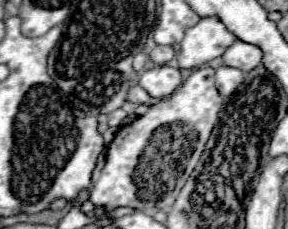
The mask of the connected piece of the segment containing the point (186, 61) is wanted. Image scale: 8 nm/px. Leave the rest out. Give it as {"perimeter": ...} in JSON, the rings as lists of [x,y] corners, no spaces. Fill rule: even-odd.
{"perimeter":[[[215,17],[201,19],[195,27],[191,27],[191,29],[185,31],[185,39],[181,41],[181,53],[177,55],[179,67],[181,69],[199,69],[199,67],[207,65],[209,61],[221,57],[225,53],[225,49],[229,45],[233,45],[233,41],[235,41],[235,35],[229,33],[219,19],[215,19]]]}

